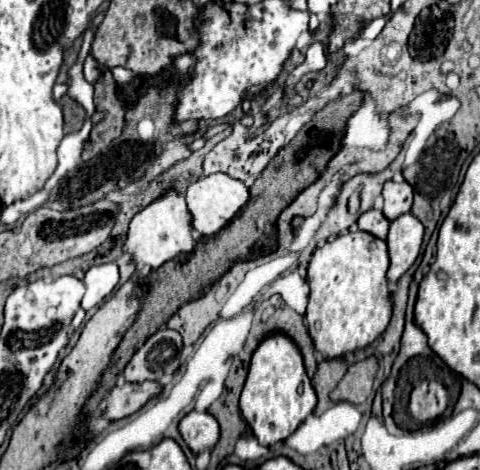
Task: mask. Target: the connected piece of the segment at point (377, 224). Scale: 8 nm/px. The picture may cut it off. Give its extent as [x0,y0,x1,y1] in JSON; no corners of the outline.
[357,208,389,240]

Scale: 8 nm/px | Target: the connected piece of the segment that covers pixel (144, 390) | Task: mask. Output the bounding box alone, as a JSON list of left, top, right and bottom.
[101,382,161,420]

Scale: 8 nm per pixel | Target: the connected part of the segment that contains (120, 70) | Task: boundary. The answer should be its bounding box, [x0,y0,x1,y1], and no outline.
[113,66,135,86]

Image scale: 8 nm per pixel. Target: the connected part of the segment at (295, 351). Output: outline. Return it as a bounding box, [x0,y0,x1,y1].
[241,332,317,446]

